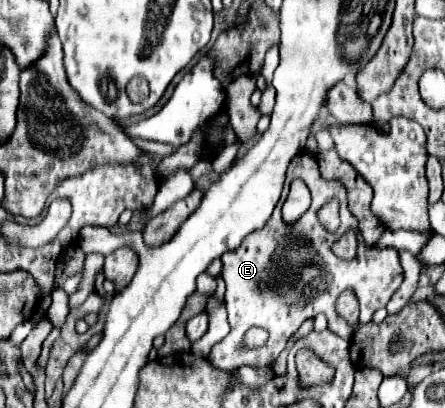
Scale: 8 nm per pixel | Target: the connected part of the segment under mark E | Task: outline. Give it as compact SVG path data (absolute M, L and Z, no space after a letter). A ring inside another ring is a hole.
M298 155L288 167L284 193L282 193L270 221L260 231L254 231L252 235L248 235L236 251L228 251L228 255L222 257L224 281L226 281L226 311L228 311L228 323L230 323L232 331L228 333L228 337L224 337L220 343L216 343L212 347L208 359L214 367L218 367L222 371L232 371L232 369L238 369L242 365L252 365L252 367L272 365L276 361L276 357L280 355L280 351L284 349L286 341L298 331L298 327L306 319L314 318L316 313L324 313L328 329L341 338L350 341L352 339L352 327L346 321L342 321L334 311L334 303L336 303L338 295L346 289L354 289L354 293L356 293L360 310L359 323L361 324L370 323L376 309L386 307L392 293L404 281L404 273L402 273L402 267L400 267L400 261L398 261L398 253L392 247L384 247L384 249L368 247L364 243L364 239L358 237L356 259L352 259L352 261L338 259L330 251L330 245L336 239L340 239L348 227L358 231L356 217L348 211L348 201L346 201L346 195L344 195L344 187L340 187L338 183L326 183L320 177L318 163L316 163L314 157ZM294 179L302 179L308 185L310 195L312 195L312 205L306 211L306 215L294 227L286 227L284 221L282 221L282 205L286 201L290 183ZM330 199L338 199L340 205L346 209L346 219L340 219L340 229L336 233L328 233L318 219L318 209L324 203L328 203ZM286 241L306 243L308 249L310 249L310 255L306 259L302 257L302 263L296 265L298 269L292 267ZM302 267L312 267L314 277L302 277ZM250 327L262 327L262 329L268 331L268 341L266 341L264 347L256 347L256 349L246 347L244 349L244 335ZM282 329L292 329L292 335L284 335Z

